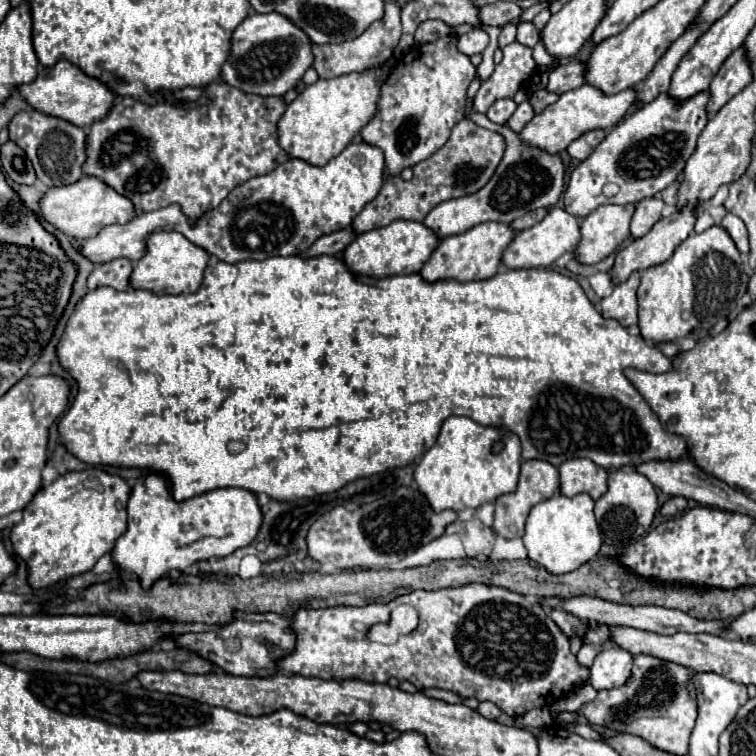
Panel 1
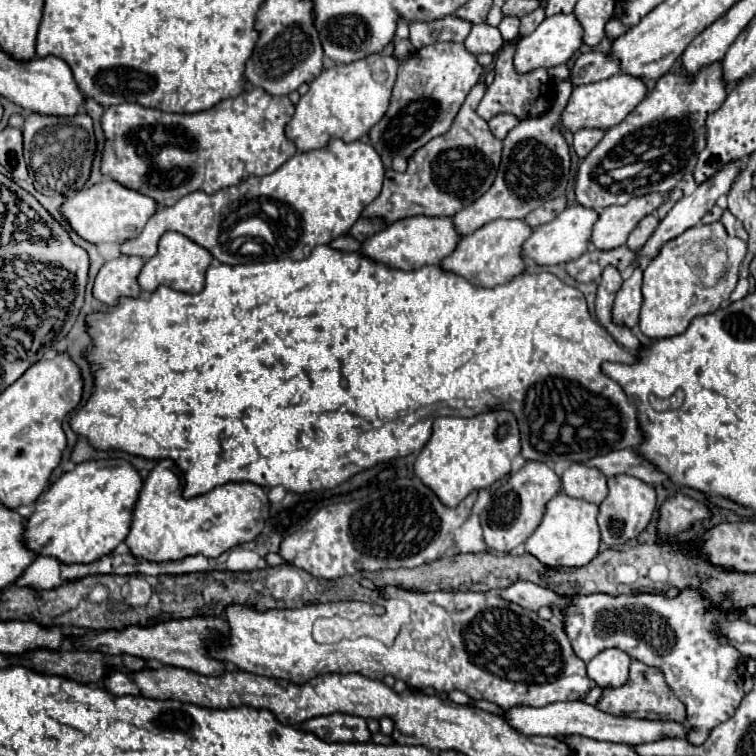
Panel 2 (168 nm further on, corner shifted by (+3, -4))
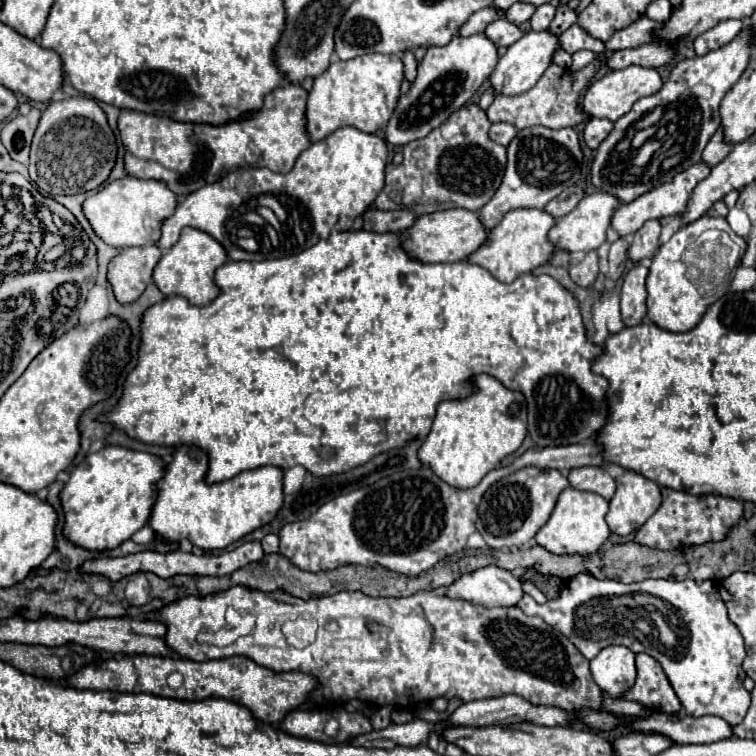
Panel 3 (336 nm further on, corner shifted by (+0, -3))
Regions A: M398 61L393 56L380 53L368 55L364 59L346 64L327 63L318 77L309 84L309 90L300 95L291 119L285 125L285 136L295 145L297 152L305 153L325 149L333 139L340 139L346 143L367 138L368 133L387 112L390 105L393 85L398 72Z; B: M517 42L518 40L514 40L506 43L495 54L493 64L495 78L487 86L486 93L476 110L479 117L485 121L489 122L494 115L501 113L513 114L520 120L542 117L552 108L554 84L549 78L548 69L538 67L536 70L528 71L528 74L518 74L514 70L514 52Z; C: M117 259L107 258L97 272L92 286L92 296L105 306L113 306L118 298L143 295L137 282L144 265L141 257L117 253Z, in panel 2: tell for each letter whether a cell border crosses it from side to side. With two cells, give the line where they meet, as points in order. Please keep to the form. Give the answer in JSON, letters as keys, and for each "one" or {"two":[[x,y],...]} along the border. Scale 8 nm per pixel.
{"A":"one","B":"one","C":"one"}

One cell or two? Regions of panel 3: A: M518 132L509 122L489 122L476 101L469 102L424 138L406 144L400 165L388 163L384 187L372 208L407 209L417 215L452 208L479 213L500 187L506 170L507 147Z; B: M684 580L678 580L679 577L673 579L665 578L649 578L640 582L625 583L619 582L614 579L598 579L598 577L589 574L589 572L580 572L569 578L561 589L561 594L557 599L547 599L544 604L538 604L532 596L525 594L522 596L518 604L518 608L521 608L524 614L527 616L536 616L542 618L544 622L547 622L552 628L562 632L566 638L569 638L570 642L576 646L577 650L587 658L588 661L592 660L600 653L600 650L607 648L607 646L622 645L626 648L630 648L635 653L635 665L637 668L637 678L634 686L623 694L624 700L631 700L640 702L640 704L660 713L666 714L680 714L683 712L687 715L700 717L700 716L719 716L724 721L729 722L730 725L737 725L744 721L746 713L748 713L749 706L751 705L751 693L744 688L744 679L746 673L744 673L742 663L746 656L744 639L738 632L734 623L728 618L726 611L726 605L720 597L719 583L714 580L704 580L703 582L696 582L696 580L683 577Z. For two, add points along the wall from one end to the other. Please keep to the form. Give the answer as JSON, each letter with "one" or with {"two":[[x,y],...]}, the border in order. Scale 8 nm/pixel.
{"A":{"two":[[492,122],[487,134],[494,141],[506,147]]},"B":{"two":[[635,653],[647,653],[659,663],[681,704],[682,711]]}}

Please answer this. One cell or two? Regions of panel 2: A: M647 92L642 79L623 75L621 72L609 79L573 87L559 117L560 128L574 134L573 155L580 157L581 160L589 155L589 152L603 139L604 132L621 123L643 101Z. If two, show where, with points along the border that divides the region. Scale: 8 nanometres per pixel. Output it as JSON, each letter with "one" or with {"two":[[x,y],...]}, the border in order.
{"A":{"two":[[603,132],[599,128],[585,127],[579,128],[573,133]]}}

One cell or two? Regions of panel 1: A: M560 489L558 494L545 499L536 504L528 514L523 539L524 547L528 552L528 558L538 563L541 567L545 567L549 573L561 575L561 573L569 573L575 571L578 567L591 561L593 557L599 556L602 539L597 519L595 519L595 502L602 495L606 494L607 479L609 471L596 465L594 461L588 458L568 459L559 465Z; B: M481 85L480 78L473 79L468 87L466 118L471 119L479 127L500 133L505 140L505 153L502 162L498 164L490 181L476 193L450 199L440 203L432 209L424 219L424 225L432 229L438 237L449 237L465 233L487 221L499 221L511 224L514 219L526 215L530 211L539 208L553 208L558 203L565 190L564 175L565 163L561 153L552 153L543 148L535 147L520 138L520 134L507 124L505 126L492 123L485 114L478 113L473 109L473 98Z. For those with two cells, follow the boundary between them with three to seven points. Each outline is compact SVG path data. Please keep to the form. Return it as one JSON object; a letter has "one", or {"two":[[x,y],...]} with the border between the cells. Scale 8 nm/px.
{"A":{"two":[[559,492],[566,496],[573,496],[584,492],[595,501]]},"B":"one"}

